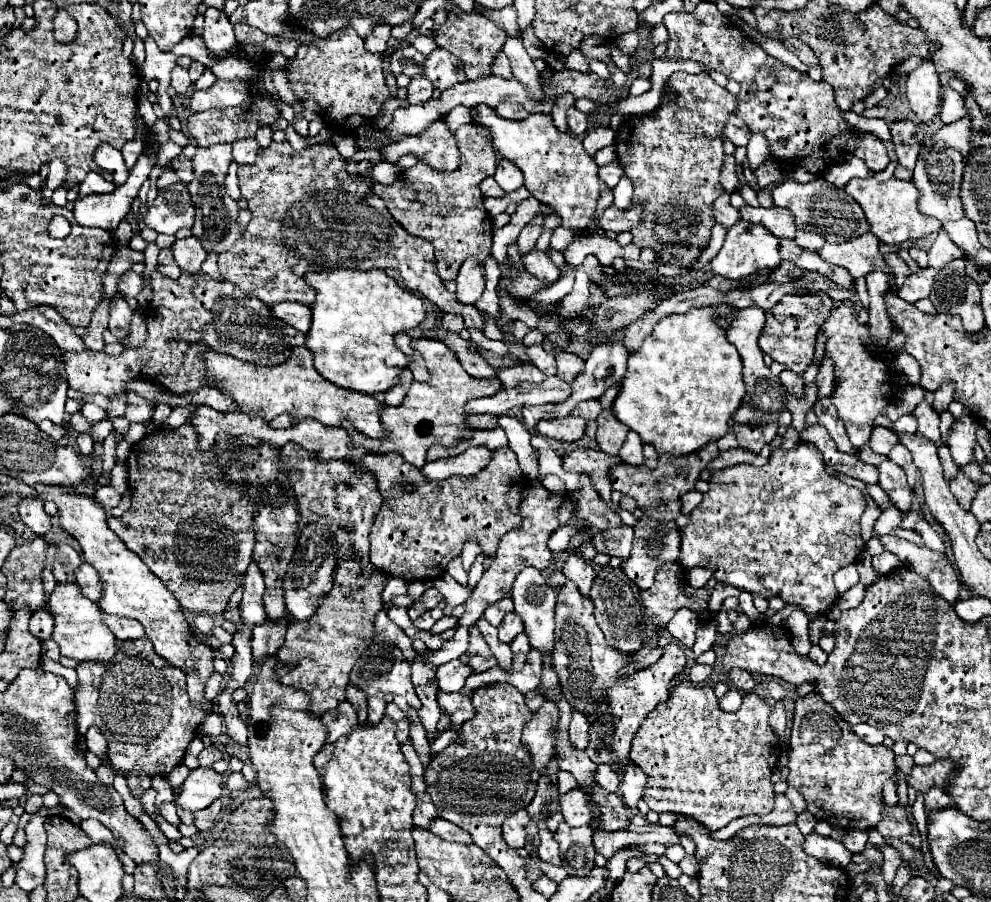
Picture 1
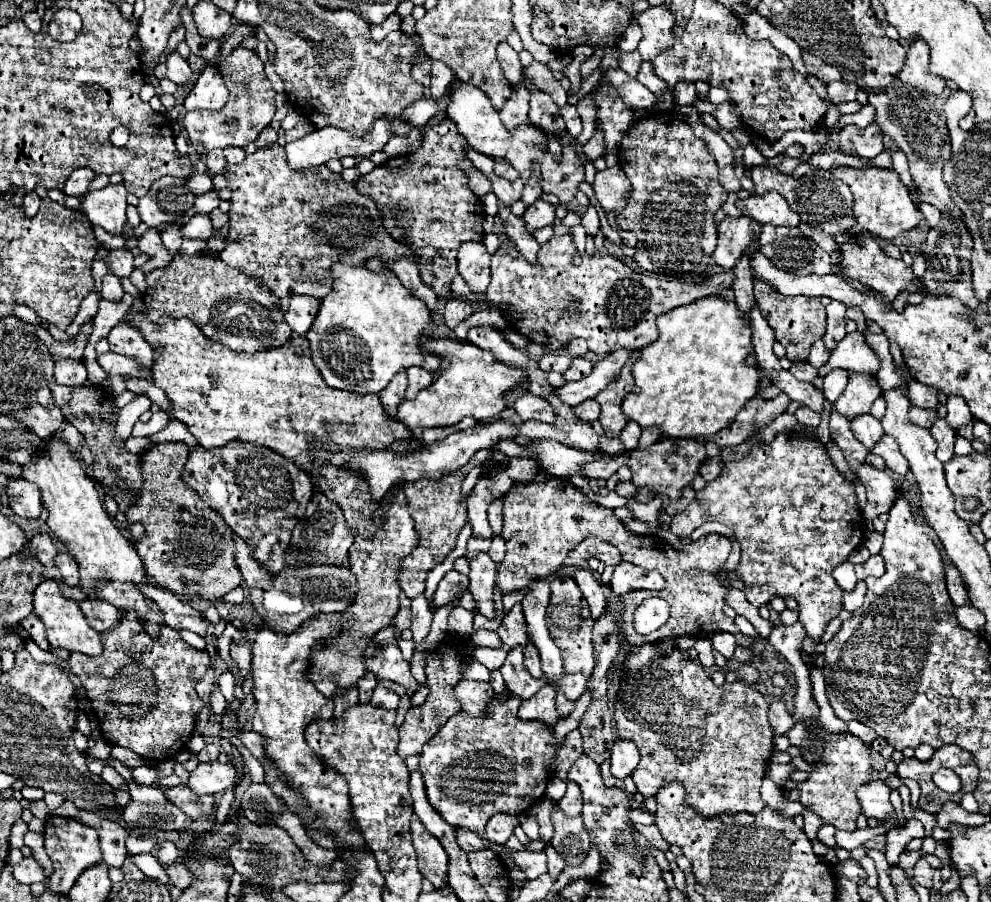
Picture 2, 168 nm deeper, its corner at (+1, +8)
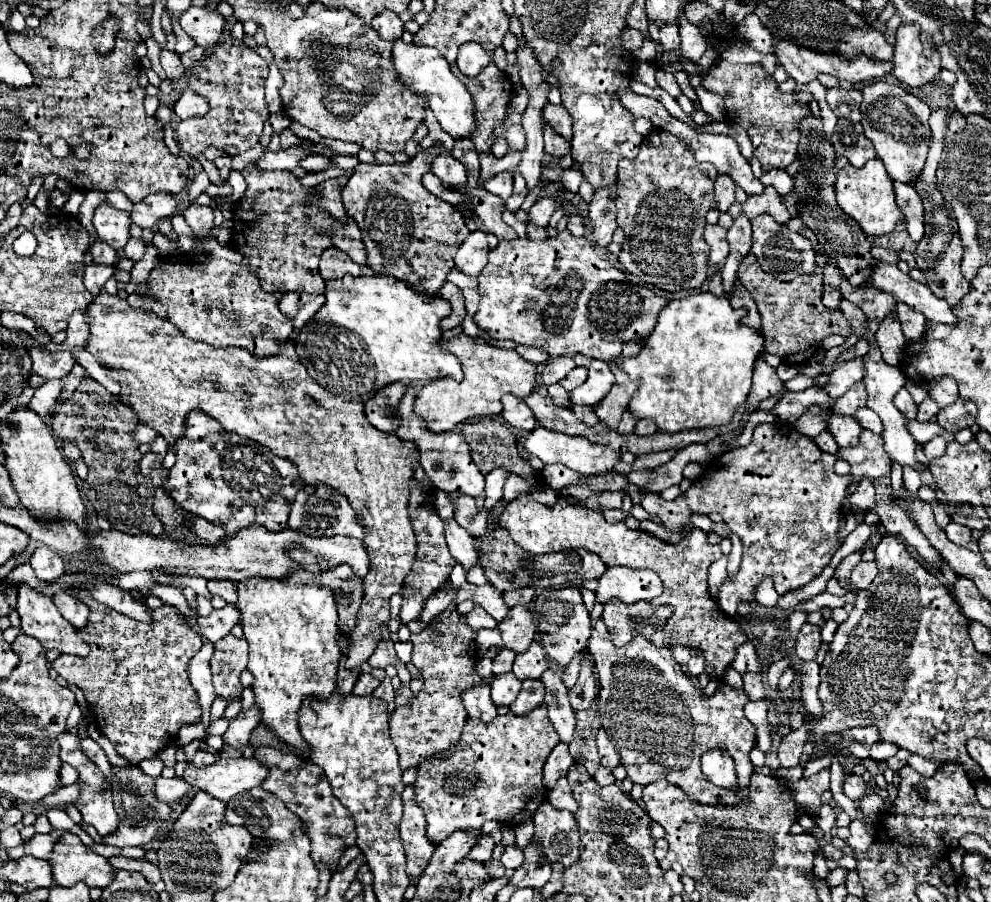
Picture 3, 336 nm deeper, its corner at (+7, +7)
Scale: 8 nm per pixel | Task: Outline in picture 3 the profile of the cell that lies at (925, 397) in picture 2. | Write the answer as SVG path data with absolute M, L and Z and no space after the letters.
M905 387L895 395L895 407L899 411L907 413L909 419L915 419L915 415L917 415L917 403L915 403L915 399L911 397L911 393Z

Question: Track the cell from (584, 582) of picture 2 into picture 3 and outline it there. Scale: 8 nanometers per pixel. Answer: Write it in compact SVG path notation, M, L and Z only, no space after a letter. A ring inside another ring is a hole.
M597 619L595 627L591 627L587 649L595 657L599 673L601 725L635 785L667 779L703 805L739 805L747 801L749 779L755 771L749 753L755 747L757 733L743 713L749 701L743 689L719 683L713 695L705 695L673 659L671 649L655 647L641 635L625 647L615 647L603 619ZM719 745L725 745L725 751L735 761L739 789L717 787L701 773L701 755L707 749L719 749Z

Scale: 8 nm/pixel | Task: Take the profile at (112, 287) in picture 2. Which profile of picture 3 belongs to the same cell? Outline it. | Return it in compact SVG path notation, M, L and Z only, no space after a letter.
M91 263L91 265L85 267L83 281L85 281L85 287L87 287L93 295L97 295L97 293L103 289L103 285L107 283L107 279L111 279L111 275L113 275L113 269L103 269L103 265Z

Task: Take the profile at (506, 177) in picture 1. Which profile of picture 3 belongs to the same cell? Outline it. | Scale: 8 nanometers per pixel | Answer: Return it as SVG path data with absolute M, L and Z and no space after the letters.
M503 171L503 173L497 173L493 177L489 177L483 187L491 193L495 193L497 197L501 199L507 199L511 195L511 189L513 189L513 175L509 171Z

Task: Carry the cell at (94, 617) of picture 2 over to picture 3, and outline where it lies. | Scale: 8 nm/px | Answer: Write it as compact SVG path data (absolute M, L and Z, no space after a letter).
M57 593L53 597L55 605L59 611L63 611L63 617L75 625L77 629L83 629L87 625L87 617L89 617L89 607L83 601L77 601L73 595L67 593Z

